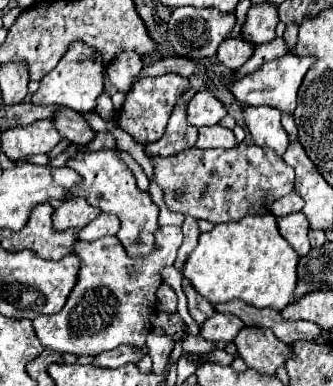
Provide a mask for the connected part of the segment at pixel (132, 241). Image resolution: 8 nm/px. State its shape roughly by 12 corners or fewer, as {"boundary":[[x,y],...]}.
{"boundary":[[117,149],[77,151],[73,197],[119,217],[133,257],[153,251],[159,209]]}

